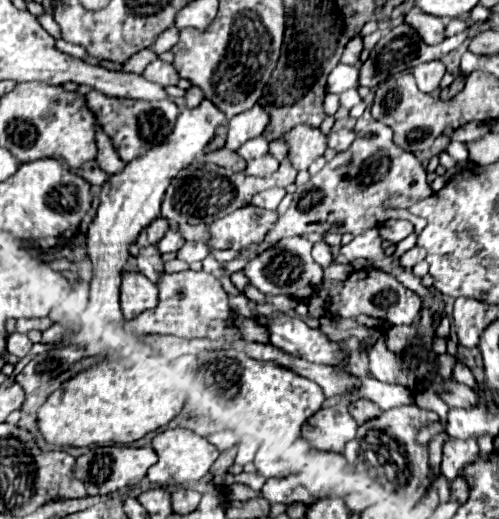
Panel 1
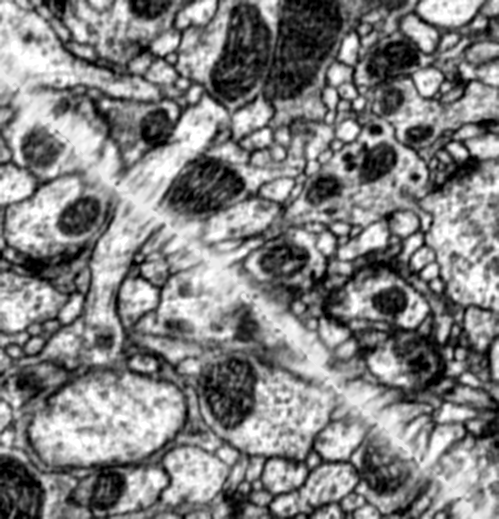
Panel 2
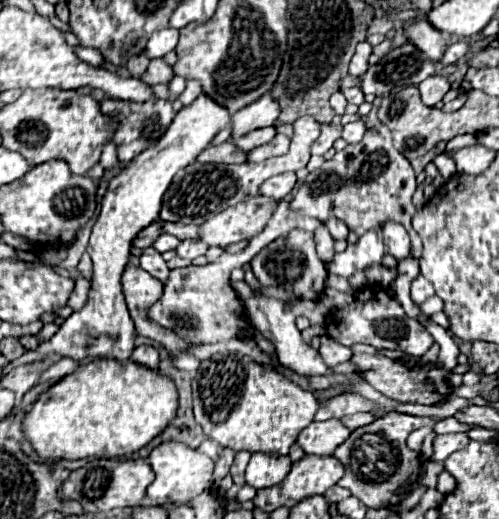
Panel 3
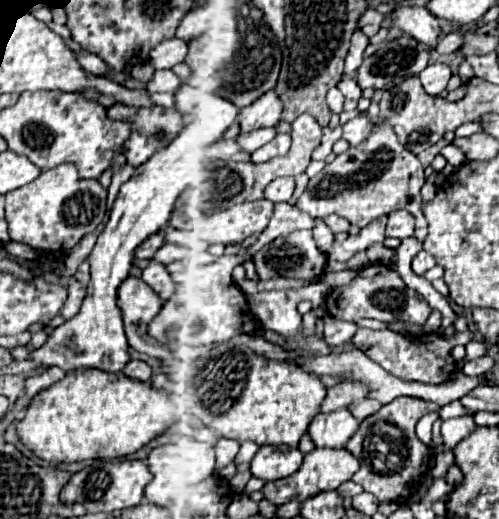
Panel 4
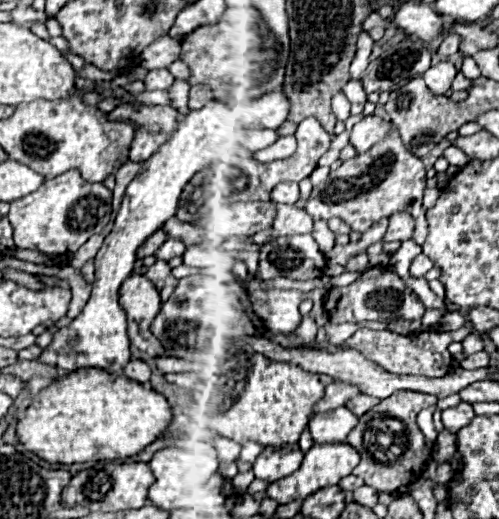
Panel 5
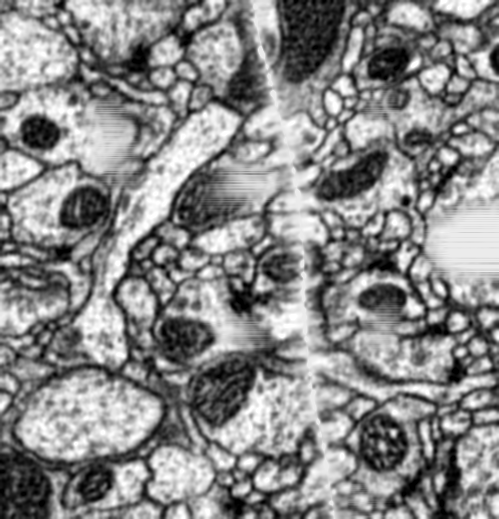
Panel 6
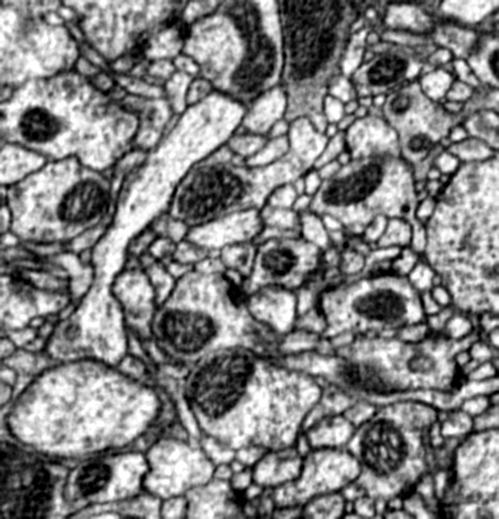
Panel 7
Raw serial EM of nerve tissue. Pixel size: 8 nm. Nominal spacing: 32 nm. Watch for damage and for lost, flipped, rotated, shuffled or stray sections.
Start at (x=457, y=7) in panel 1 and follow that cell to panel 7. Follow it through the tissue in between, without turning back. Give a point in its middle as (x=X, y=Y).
(x=467, y=7)

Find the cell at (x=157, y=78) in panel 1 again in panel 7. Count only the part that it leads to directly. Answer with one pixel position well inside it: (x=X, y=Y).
(x=163, y=70)

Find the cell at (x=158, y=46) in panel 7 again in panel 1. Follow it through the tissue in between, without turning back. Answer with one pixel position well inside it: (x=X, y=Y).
(x=165, y=43)

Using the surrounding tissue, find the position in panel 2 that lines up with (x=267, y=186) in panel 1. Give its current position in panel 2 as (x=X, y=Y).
(x=274, y=177)

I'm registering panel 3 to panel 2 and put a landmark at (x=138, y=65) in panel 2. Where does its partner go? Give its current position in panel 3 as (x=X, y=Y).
(x=137, y=66)

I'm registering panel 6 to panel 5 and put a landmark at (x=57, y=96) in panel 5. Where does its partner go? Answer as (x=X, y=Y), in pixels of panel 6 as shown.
(x=62, y=85)

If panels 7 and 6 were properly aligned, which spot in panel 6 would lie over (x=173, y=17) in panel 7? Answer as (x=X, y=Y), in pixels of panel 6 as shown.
(x=174, y=23)

